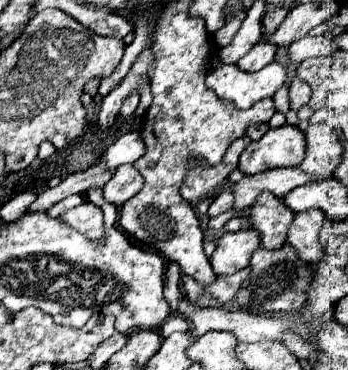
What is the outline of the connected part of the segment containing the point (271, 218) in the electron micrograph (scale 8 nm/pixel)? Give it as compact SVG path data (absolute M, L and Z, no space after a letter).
M264 194L252 206L250 222L252 228L260 232L260 246L264 248L282 248L288 238L288 228L294 220L294 212L274 194Z

